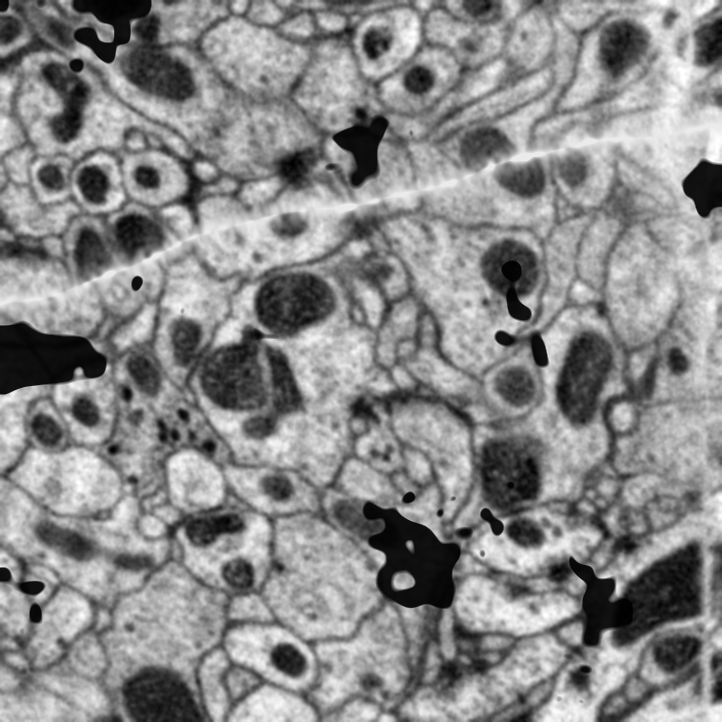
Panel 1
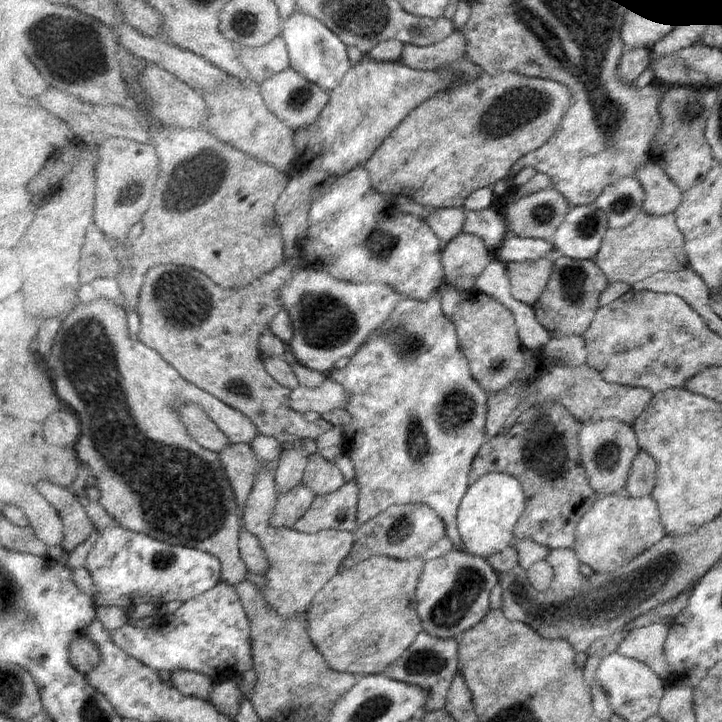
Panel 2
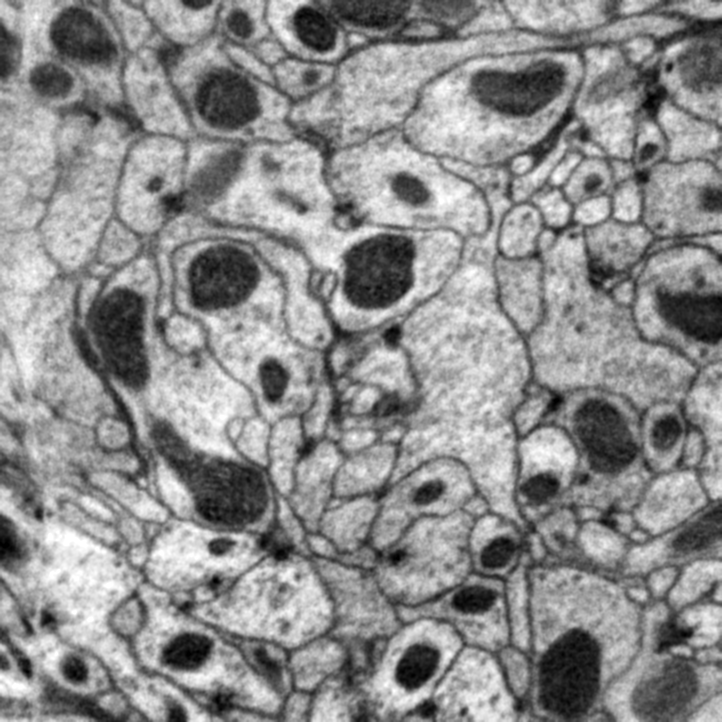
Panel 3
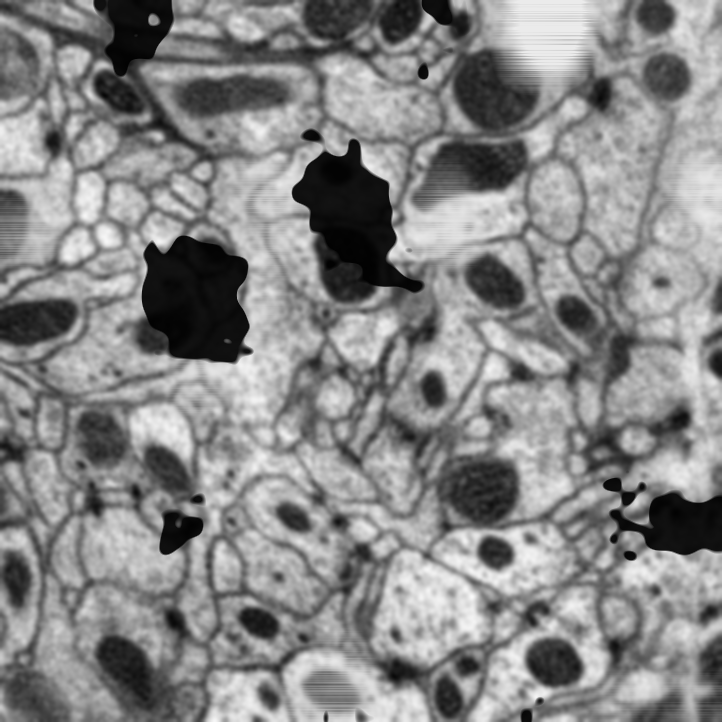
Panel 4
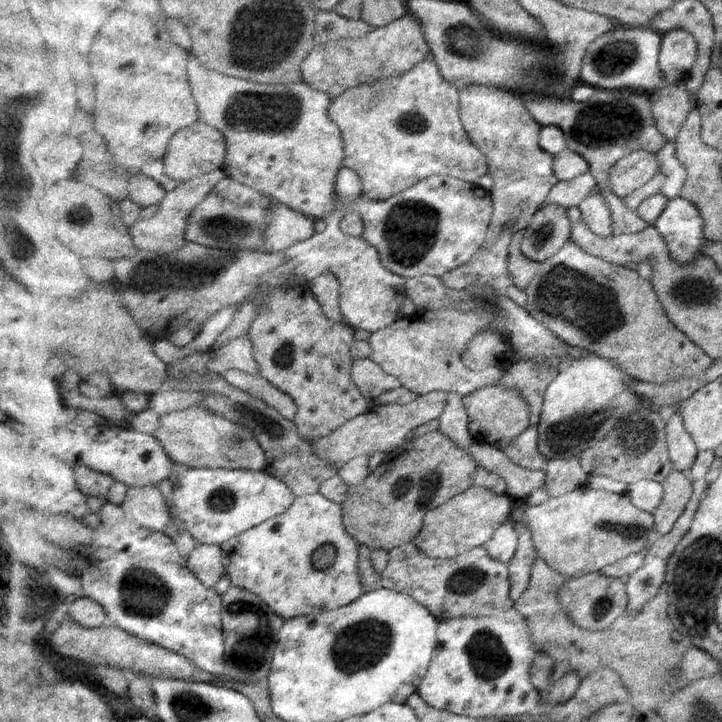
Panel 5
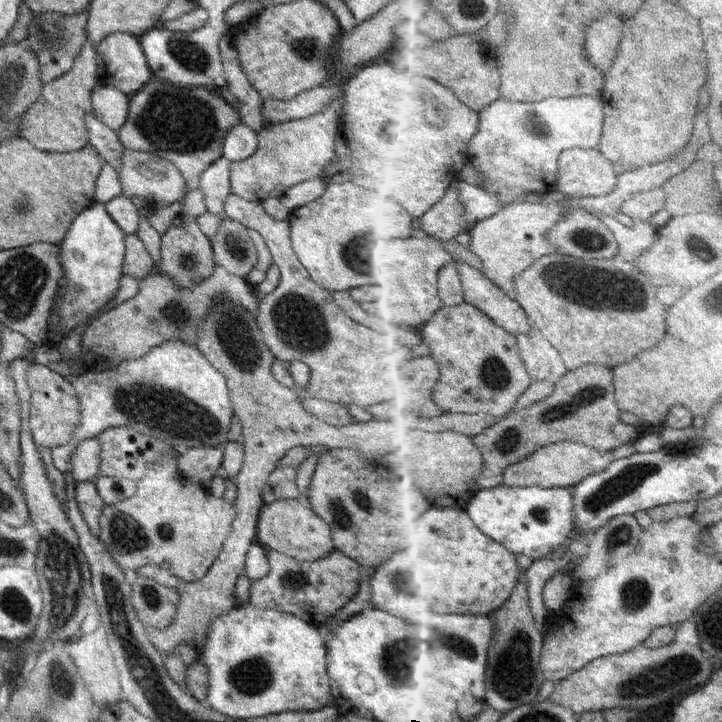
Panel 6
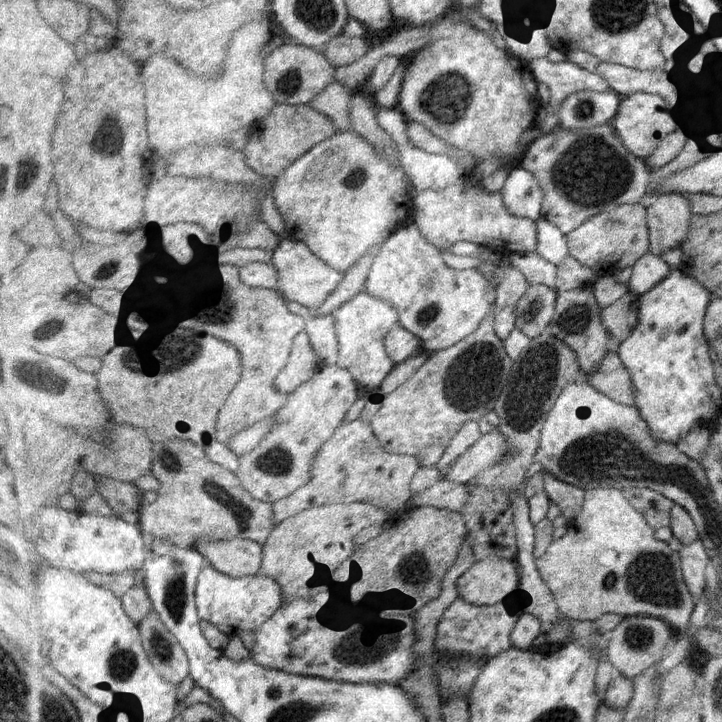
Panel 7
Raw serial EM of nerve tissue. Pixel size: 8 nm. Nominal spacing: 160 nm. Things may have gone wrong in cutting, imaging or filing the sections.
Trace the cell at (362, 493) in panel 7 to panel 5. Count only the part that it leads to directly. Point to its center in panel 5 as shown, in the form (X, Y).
(372, 383)

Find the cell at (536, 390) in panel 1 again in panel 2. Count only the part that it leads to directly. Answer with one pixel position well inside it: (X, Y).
(200, 426)

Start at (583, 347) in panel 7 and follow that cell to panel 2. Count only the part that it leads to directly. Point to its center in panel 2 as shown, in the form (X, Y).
(488, 224)

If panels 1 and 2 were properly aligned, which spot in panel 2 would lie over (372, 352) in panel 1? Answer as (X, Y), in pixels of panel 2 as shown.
(325, 391)

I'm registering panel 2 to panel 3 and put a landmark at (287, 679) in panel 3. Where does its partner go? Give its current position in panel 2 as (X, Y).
(216, 716)

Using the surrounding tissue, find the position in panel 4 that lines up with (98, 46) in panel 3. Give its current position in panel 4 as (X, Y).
(623, 41)

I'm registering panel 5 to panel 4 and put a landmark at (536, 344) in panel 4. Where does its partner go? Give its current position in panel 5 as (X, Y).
(196, 288)

